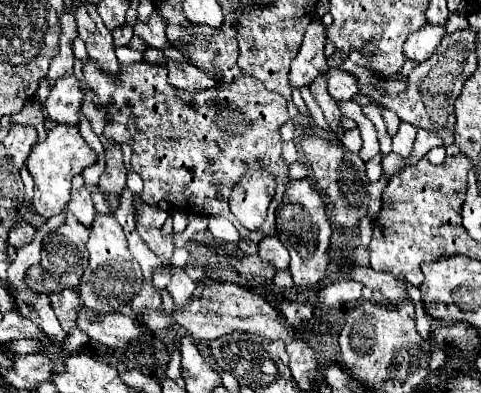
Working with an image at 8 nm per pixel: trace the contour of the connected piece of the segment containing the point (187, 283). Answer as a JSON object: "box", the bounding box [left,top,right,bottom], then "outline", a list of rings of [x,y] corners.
{"box":[166,272,196,310],"outline":[[[178,272],[178,274],[172,276],[172,282],[168,284],[166,290],[174,300],[174,310],[178,310],[178,308],[182,308],[182,306],[186,306],[190,302],[194,288],[196,288],[196,282],[190,280],[186,274]]]}

